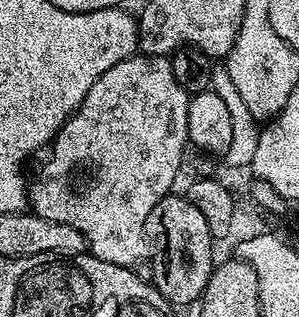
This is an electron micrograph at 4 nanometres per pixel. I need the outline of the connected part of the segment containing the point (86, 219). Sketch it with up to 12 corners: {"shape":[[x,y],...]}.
{"shape":[[120,60],[58,129],[33,209],[89,253],[151,257],[191,95]]}

